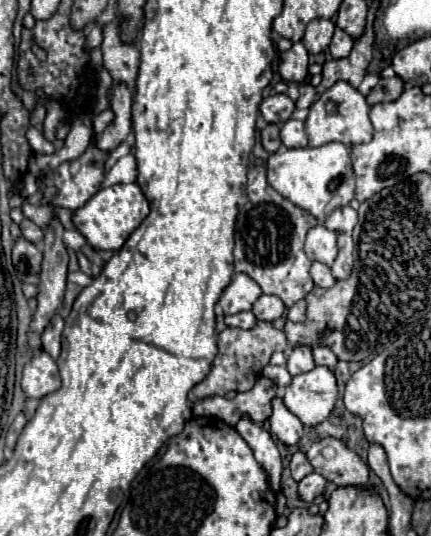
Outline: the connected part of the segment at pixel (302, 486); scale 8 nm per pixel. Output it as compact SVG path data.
M306 476L306 482L298 482L298 494L300 494L300 500L304 502L312 502L316 496L320 496L326 488L326 478L308 478Z

